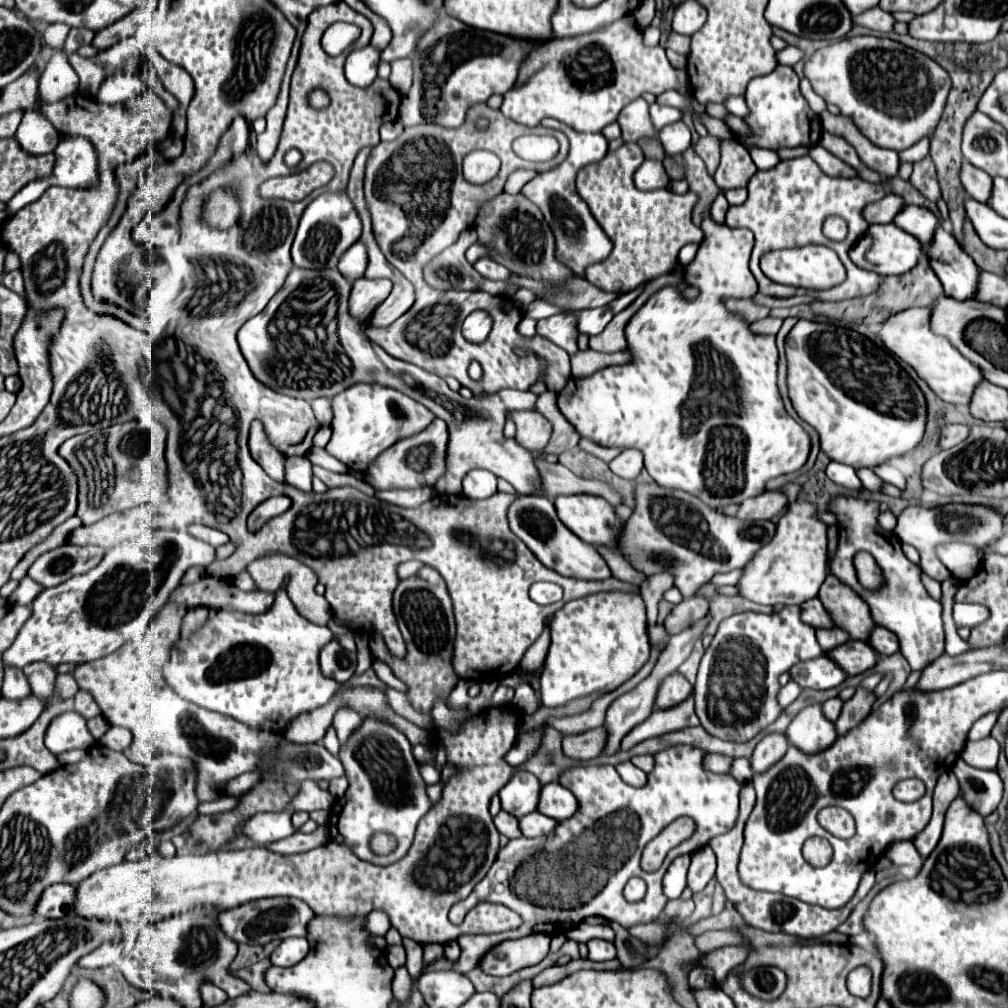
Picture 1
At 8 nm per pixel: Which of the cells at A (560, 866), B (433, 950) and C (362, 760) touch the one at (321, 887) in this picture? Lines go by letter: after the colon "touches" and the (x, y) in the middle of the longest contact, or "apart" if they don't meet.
A: touches (483, 901)
B: touches (434, 942)
C: touches (398, 859)

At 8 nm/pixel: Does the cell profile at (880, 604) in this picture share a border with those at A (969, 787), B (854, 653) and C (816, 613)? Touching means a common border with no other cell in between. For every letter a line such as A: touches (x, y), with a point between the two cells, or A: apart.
A: apart
B: apart
C: apart

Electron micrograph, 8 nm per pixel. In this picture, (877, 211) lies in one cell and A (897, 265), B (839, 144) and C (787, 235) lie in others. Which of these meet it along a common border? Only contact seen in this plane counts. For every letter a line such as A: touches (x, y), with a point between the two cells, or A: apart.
A: touches (881, 223)
B: apart
C: touches (867, 205)

